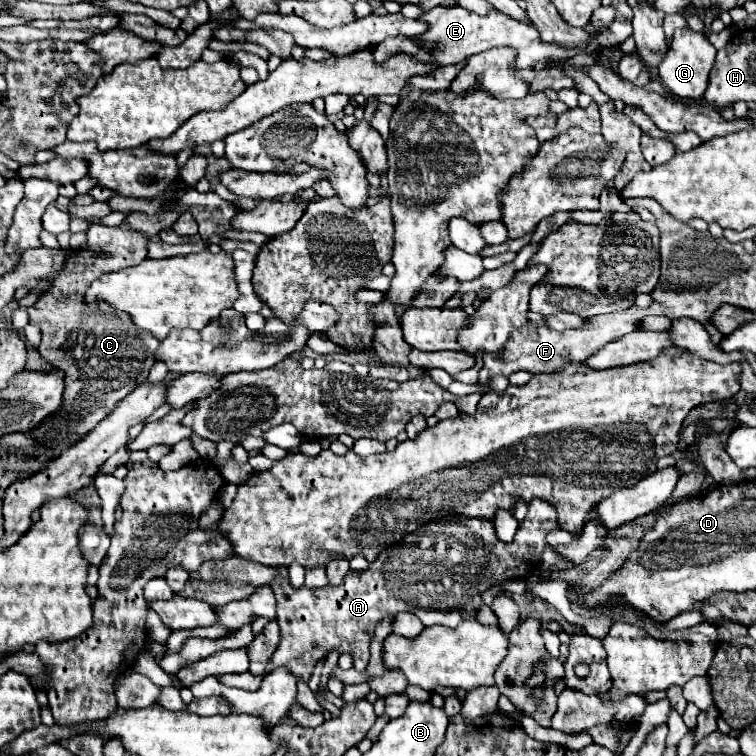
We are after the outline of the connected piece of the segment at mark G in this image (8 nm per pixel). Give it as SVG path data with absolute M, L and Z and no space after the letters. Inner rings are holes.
M689 28L675 32L671 38L669 52L659 66L659 76L663 80L663 86L667 86L669 92L681 100L699 102L707 88L707 78L709 78L709 70L713 68L713 62L715 62L715 52L717 50L713 48L713 44L707 40L705 34L693 32Z

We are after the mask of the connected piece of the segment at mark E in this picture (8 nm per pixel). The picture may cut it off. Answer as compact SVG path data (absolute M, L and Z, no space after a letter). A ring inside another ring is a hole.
M437 6L425 14L421 14L418 20L427 24L427 30L419 36L397 36L397 38L387 38L381 44L371 46L371 54L375 58L375 62L383 62L389 56L395 54L407 54L407 56L415 56L415 60L423 62L423 64L435 64L435 66L447 66L447 64L457 64L461 60L465 60L467 56L485 52L489 48L497 48L497 46L509 46L515 48L517 58L515 58L515 70L523 70L523 68L531 68L537 62L561 62L567 56L573 56L573 52L557 48L553 44L543 44L539 38L539 32L533 26L527 26L523 22L517 22L501 12L489 12L487 16L477 16L461 6ZM419 42L427 42L433 44L433 50L425 50L419 46Z

